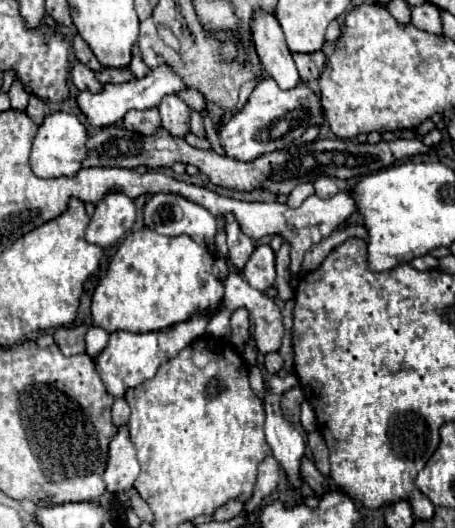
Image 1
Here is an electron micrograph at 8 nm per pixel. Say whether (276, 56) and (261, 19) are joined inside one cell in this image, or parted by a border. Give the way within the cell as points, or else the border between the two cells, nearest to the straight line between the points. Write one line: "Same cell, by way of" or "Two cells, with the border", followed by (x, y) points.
Same cell, by way of (263, 42)

